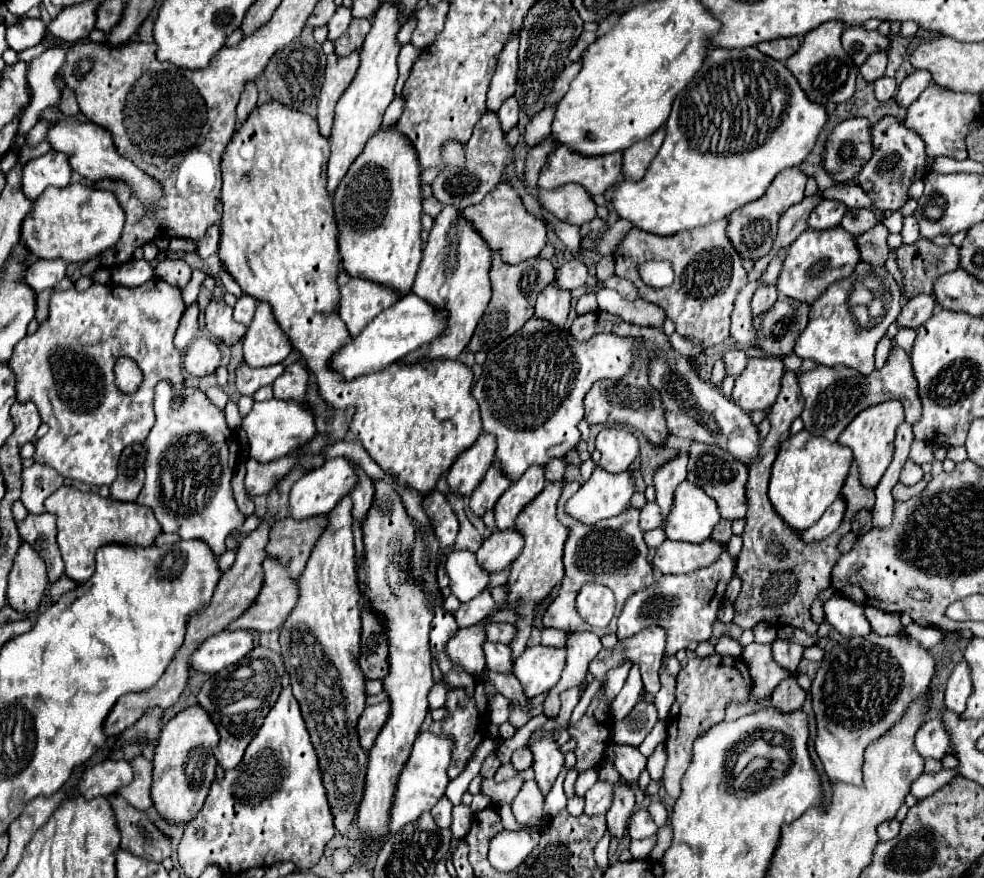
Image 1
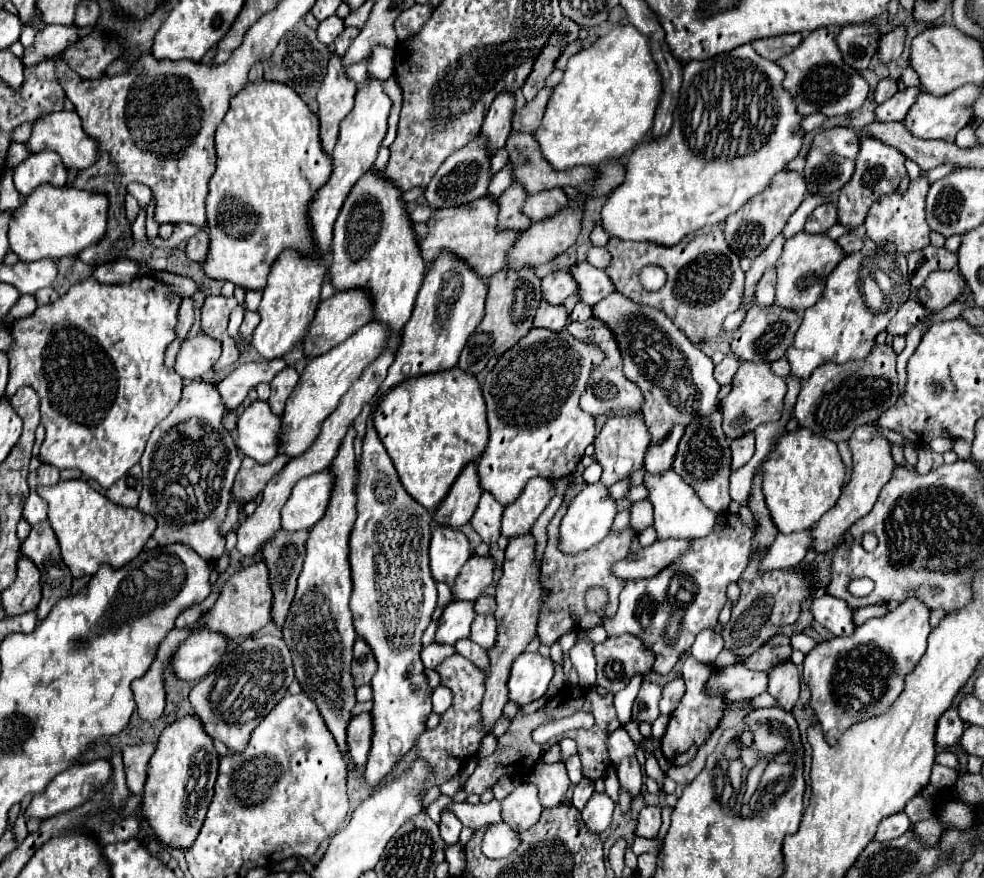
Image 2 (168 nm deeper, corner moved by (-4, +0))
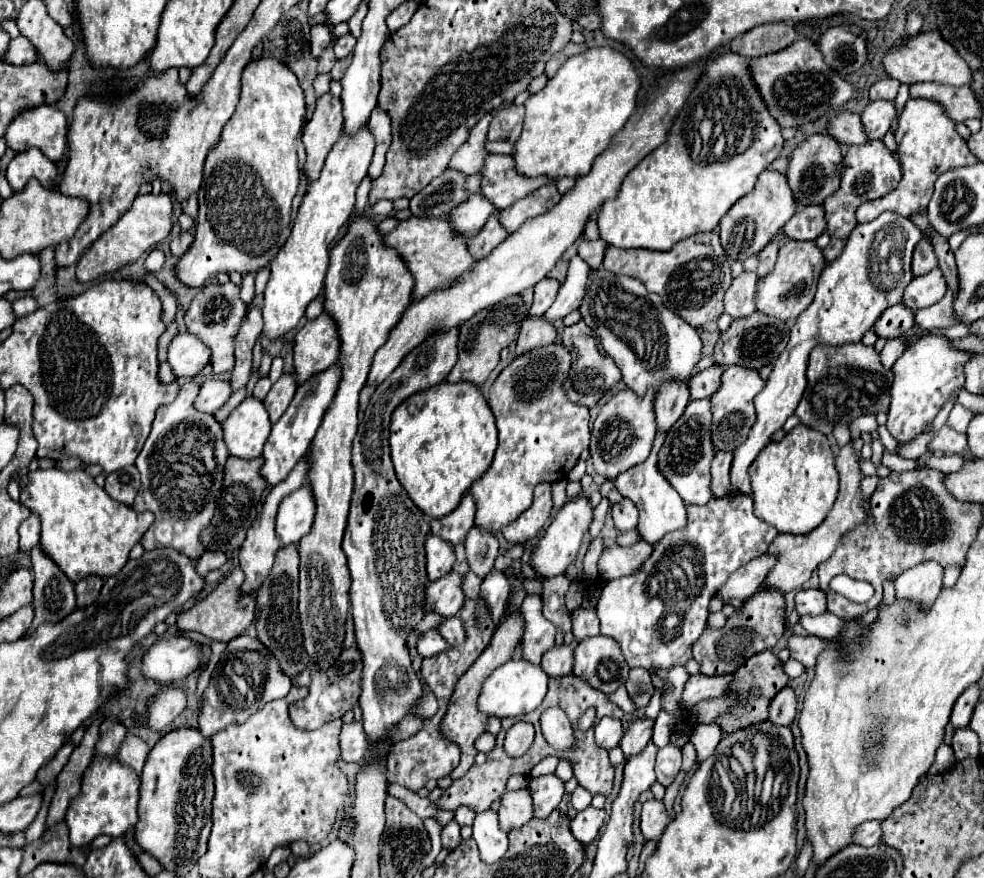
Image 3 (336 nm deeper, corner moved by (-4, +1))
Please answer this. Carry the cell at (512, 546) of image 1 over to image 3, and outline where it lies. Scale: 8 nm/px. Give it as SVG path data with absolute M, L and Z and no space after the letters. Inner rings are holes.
M449 573L447 577L439 581L427 583L425 589L425 613L437 611L441 617L455 617L465 601L465 595L461 591L463 577L459 573Z

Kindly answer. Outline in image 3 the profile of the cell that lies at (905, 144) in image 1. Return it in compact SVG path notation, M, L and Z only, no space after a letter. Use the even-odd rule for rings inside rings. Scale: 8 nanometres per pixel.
M869 141L863 145L853 145L847 149L841 161L841 183L839 189L825 199L823 209L827 215L827 233L837 239L847 239L851 229L857 225L855 211L861 203L881 199L887 195L895 185L901 181L901 169L899 161L893 157L893 153L885 147L883 141Z

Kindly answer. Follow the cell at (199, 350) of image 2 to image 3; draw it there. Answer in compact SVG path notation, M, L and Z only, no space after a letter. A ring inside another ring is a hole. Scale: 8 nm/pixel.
M179 333L169 345L167 361L175 377L195 377L209 363L209 357L211 349L207 349L199 337L191 333Z

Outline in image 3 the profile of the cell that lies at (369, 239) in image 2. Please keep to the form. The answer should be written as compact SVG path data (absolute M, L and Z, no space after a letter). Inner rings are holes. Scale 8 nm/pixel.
M355 217L349 225L347 235L331 249L331 263L329 271L325 277L325 287L323 287L323 297L325 297L325 313L335 321L337 325L337 335L341 339L341 349L339 349L339 367L341 367L341 379L339 387L335 391L335 399L331 401L329 409L323 415L321 427L317 429L317 435L311 441L311 447L307 449L305 457L309 461L309 487L315 497L315 521L311 531L299 541L297 551L301 557L301 577L299 577L299 617L301 617L301 629L305 637L305 651L309 657L319 665L319 669L327 669L327 665L333 665L335 657L343 651L343 637L345 637L345 617L349 613L347 609L347 585L351 585L351 577L347 573L347 559L343 557L341 549L341 539L343 539L343 529L351 505L351 493L353 493L353 467L351 467L351 441L357 433L357 411L359 411L359 391L365 387L367 373L371 369L373 355L377 349L387 341L389 331L395 327L399 321L401 313L407 309L407 305L413 301L411 297L411 273L407 273L403 261L395 257L389 249L383 249L379 245L379 235L377 227L371 219L367 217Z

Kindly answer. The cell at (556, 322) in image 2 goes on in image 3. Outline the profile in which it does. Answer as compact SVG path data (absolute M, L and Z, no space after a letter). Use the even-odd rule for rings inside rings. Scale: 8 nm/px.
M531 317L523 321L523 329L521 335L517 339L517 355L521 353L529 353L537 347L545 347L551 345L555 341L555 327L547 325L547 321L543 321L543 317Z

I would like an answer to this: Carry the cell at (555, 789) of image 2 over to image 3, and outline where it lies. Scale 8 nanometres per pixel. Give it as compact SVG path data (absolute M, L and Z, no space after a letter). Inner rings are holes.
M545 775L539 779L529 779L529 791L533 799L533 817L545 819L551 815L553 809L561 803L563 797L563 781L555 775Z

